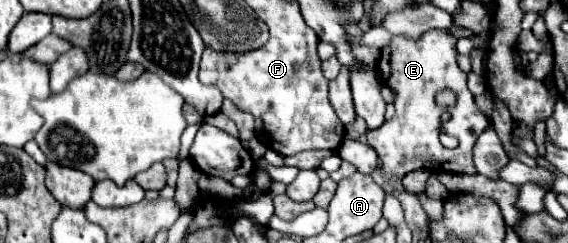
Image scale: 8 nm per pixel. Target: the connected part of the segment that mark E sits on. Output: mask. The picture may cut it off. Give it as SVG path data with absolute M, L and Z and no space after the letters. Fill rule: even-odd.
M427 31L427 33L425 33L421 39L419 39L419 41L411 41L411 39L403 39L403 37L395 37L395 39L391 41L391 55L389 55L389 67L391 67L391 69L389 69L389 75L383 75L383 81L385 81L385 85L387 85L387 87L391 87L391 89L395 91L395 115L393 115L393 119L385 121L381 127L377 127L377 129L373 129L373 131L369 131L369 133L367 133L367 143L369 143L369 145L375 149L375 151L377 151L379 159L381 159L381 163L383 163L383 165L381 165L381 173L383 173L383 177L385 177L385 179L389 179L389 181L393 181L393 179L399 179L399 181L401 181L401 179L403 179L407 173L411 173L411 171L417 171L417 169L443 169L443 171L449 171L449 173L467 173L467 175L471 175L471 173L477 173L477 169L475 169L475 165L473 165L473 145L475 145L477 137L479 137L479 135L481 135L481 133L483 133L483 131L485 131L485 129L491 125L491 121L489 121L489 117L485 117L485 115L483 115L483 113L477 109L477 105L473 103L473 95L471 95L471 91L467 89L467 75L465 75L465 73L459 69L459 65L457 65L457 49L455 49L455 43L457 43L457 39L455 39L453 35L449 35L449 33L445 33L445 31ZM441 89L453 89L453 91L459 95L459 101L457 101L457 105L453 105L453 107L449 107L449 109L443 109L443 107L439 107L439 105L433 101L433 97L435 97L435 95L437 95L437 91L441 91ZM443 113L449 113L449 121L447 121L447 123L443 123L443 121L441 121L441 115L443 115ZM439 133L447 133L447 135L455 137L455 139L459 141L459 145L457 145L455 149L445 149L445 147L441 145L441 141L439 141Z

